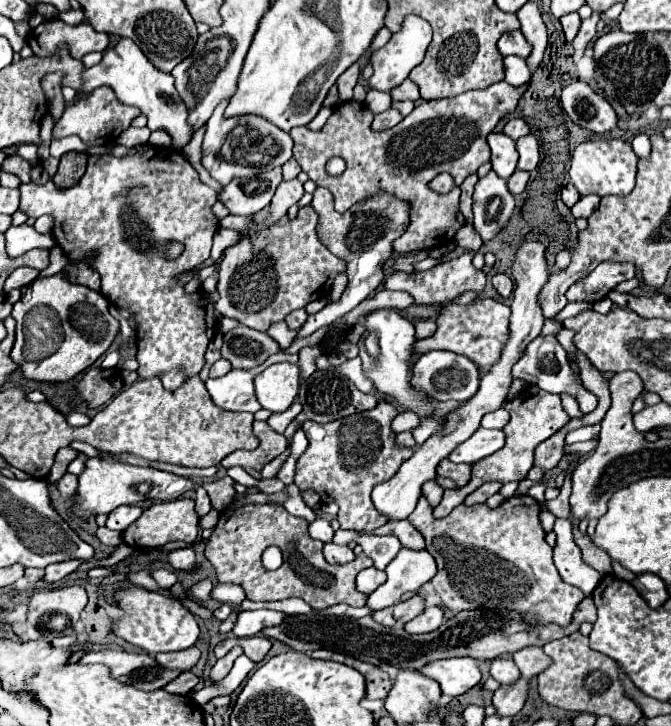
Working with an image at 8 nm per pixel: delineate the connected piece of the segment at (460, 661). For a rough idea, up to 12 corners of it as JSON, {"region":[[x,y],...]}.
{"region":[[436,660],[420,672],[452,698],[482,680],[478,660]]}

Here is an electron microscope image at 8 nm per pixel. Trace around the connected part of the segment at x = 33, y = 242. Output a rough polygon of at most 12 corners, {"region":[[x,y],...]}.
{"region":[[30,224],[6,232],[6,250],[12,258],[34,248],[50,250],[56,240]]}

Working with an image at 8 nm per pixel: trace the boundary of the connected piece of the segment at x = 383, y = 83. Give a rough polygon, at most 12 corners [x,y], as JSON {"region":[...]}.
{"region":[[406,16],[372,54],[370,86],[390,92],[424,60],[432,26]]}

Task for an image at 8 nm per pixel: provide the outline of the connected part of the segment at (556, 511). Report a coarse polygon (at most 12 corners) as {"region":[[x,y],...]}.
{"region":[[578,460],[566,470],[566,480],[558,498],[548,502],[554,516],[572,518],[570,498],[570,474]]}

